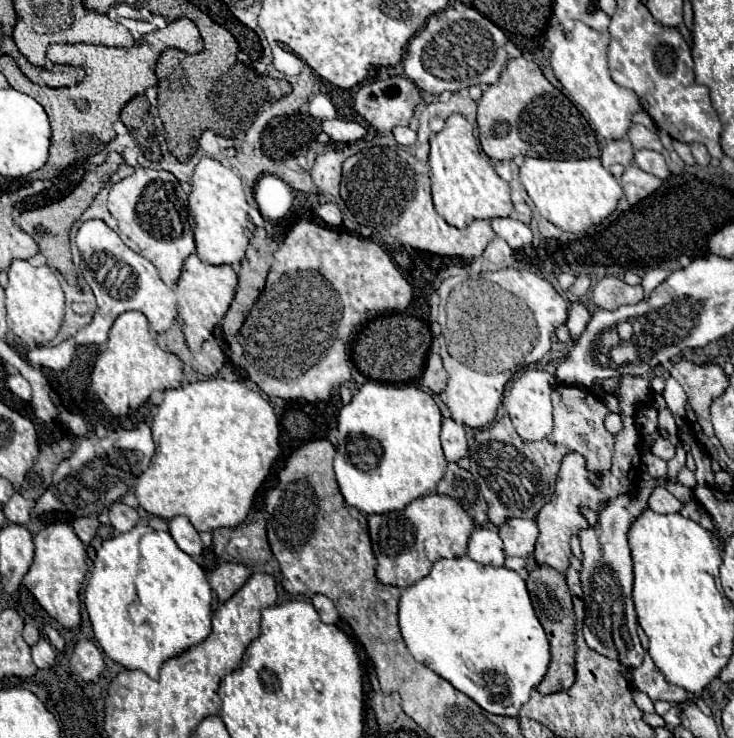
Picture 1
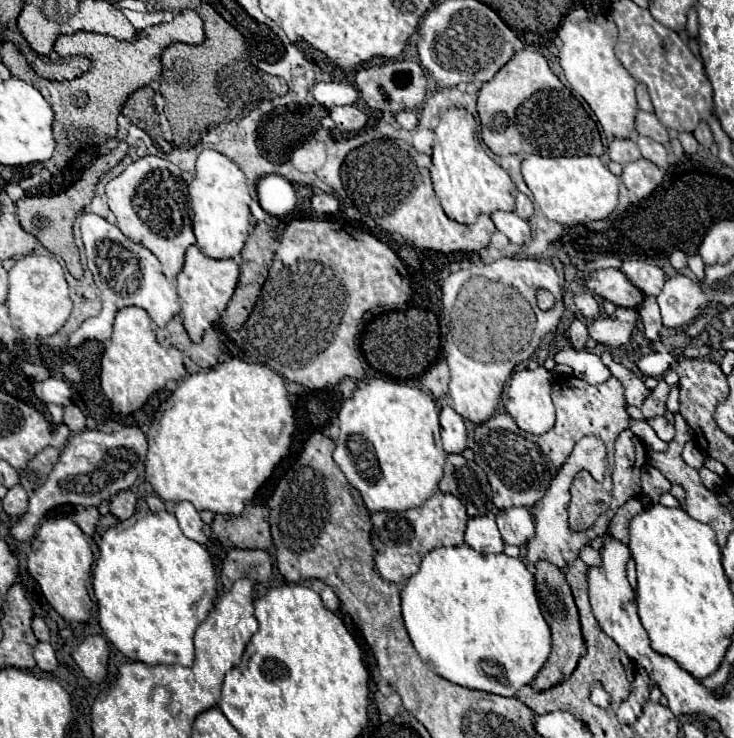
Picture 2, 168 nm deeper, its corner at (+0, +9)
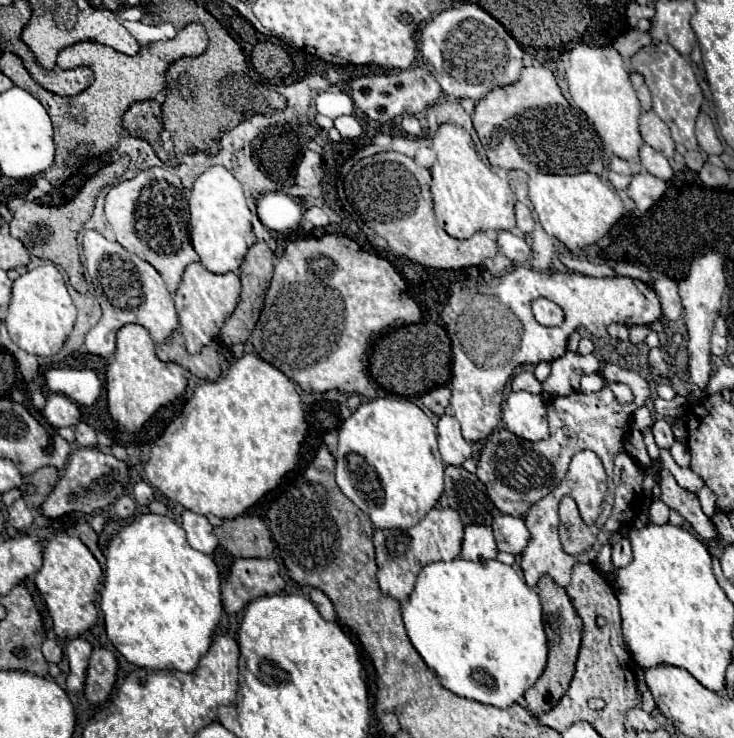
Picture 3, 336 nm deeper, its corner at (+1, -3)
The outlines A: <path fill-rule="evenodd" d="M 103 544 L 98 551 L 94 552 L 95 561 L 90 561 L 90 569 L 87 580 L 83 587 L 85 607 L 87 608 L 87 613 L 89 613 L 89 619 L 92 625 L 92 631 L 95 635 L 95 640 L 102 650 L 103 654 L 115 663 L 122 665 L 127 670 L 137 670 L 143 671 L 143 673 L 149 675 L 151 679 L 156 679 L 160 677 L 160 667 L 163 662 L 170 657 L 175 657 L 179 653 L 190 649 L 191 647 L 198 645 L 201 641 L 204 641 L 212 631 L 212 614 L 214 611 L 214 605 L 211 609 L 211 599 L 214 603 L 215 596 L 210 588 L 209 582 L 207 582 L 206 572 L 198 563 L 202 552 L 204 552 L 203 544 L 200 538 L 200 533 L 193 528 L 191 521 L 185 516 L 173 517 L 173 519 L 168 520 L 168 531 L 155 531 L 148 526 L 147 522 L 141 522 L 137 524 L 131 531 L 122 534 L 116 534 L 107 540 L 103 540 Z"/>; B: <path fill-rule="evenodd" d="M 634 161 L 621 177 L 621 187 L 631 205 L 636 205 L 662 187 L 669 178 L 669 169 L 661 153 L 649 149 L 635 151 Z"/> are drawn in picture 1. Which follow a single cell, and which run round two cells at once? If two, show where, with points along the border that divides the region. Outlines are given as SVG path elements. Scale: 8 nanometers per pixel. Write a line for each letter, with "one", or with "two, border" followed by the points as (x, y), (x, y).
A: two, border (168, 531), (174, 542), (197, 561)
B: two, border (636, 165), (650, 173), (663, 181)

